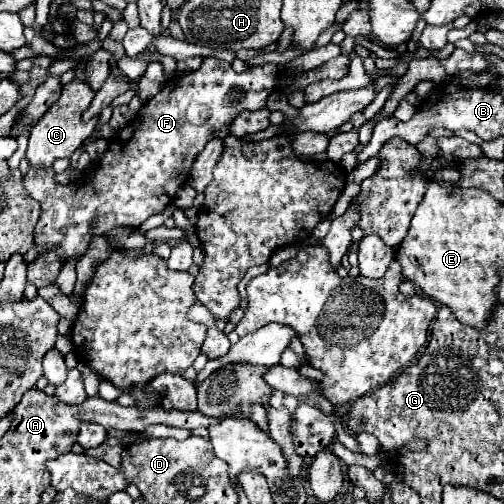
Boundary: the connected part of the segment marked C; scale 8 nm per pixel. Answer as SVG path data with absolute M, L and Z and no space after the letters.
M75 78L63 86L61 98L41 116L41 120L31 130L29 146L27 146L27 158L29 158L31 166L51 166L53 160L57 160L57 158L71 158L71 154L93 134L93 130L99 122L99 116L95 116L95 120L89 120L89 122L81 120L81 116L89 108L93 96L95 96L93 88L79 78Z

